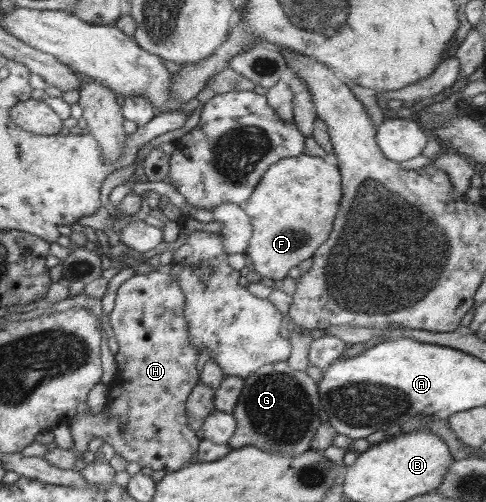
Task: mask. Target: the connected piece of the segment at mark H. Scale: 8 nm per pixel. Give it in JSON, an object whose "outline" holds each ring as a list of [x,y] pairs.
{"outline":[[[139,270],[139,272],[133,275],[130,280],[126,280],[126,282],[118,288],[115,306],[112,313],[110,313],[110,324],[114,330],[119,346],[119,350],[115,354],[117,373],[109,384],[107,384],[108,398],[104,406],[104,410],[107,410],[110,416],[107,417],[101,412],[98,416],[86,414],[86,416],[82,417],[69,416],[66,419],[66,423],[68,424],[68,428],[70,429],[75,444],[75,450],[78,453],[85,452],[86,446],[90,440],[94,438],[103,438],[104,442],[111,444],[117,454],[122,456],[122,458],[125,458],[128,463],[136,462],[136,464],[140,464],[141,467],[147,466],[148,468],[152,468],[152,470],[165,470],[168,473],[182,469],[184,466],[188,465],[190,459],[195,456],[201,440],[198,439],[196,431],[192,430],[187,424],[186,401],[194,386],[199,382],[199,374],[197,370],[199,353],[196,352],[196,348],[190,344],[190,332],[186,330],[186,325],[188,324],[186,324],[186,318],[184,318],[184,304],[186,304],[186,298],[184,298],[183,292],[179,290],[177,281],[174,277],[169,275],[168,272],[164,271],[155,271],[145,274]]]}

